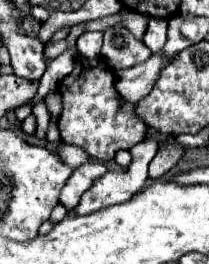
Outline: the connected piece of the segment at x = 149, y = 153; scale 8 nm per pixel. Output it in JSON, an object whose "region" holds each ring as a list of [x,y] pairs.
{"region":[[[146,138],[136,144],[132,152],[132,164],[124,172],[106,172],[100,176],[88,190],[82,194],[80,204],[76,206],[76,214],[92,214],[96,210],[108,208],[112,204],[122,204],[130,200],[136,192],[140,192],[148,180],[148,164],[156,156],[158,140]]]}

